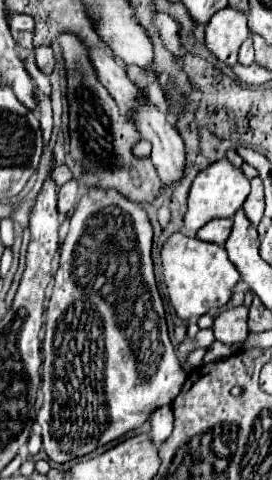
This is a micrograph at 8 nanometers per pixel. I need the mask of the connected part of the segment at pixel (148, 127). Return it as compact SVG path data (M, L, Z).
M91 48L91 60L93 60L93 66L97 70L97 76L101 80L101 84L109 90L109 94L115 98L115 102L133 114L135 118L135 124L137 124L137 130L141 132L141 136L145 140L149 140L153 144L153 152L151 152L151 160L153 160L153 166L157 168L157 174L161 178L163 184L173 184L177 180L183 178L183 166L185 166L185 148L183 148L183 140L177 132L177 128L173 124L169 124L167 120L167 114L157 106L153 104L141 86L137 86L129 74L127 74L127 68L123 68L121 62L117 62L113 56L105 54L103 50L99 48Z

